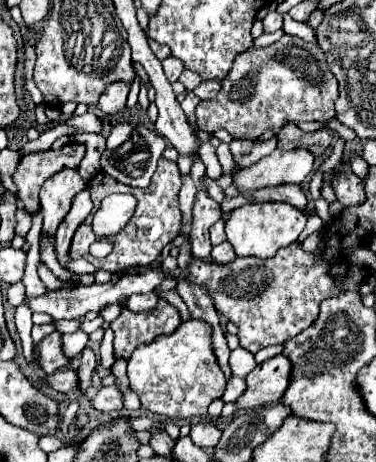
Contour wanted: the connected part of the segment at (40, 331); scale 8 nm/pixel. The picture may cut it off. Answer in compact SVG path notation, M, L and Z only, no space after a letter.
M49 323L49 324L39 325L39 326L33 325L31 336L34 343L34 348L33 348L34 363L37 364L37 355L35 353L35 345L37 345L37 343L40 343L42 339L45 338L45 336L51 334L55 330L56 329L55 329L54 323Z

